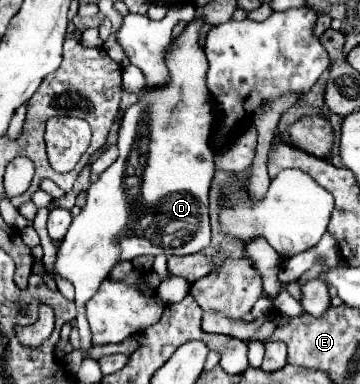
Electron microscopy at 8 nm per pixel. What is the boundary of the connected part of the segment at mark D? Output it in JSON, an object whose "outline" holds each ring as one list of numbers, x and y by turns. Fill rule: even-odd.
{"outline":[[193,18,193,20,185,26,185,30,183,30,177,38,171,40,171,44,169,44,169,48,167,48,167,52,165,52,165,64,167,64,167,70,169,70,169,82,163,84,163,86,147,88,147,90,143,92,143,96,141,96,131,108,125,110,125,116,123,116,121,128,119,128,119,136,117,136,119,156,117,156,117,160,99,176,99,180,97,180,95,184,89,186,89,190,87,190,87,204,85,204,85,208,73,218,71,228,67,230,67,234,65,234,65,238,63,238,63,244,61,244,59,252,57,252,55,272,61,274,63,278,67,278,67,280,75,286,75,304,77,304,77,317,75,322,79,330,81,343,81,348,79,348,79,350,81,350,81,354,83,354,83,360,89,360,89,358,87,358,87,352,89,352,89,348,91,348,91,330,85,315,85,304,87,304,87,300,97,292,99,284,109,276,109,270,111,270,117,262,121,262,121,260,133,260,135,256,143,256,143,254,149,254,149,256,157,256,157,254,165,254,165,256,189,256,189,254,201,252,201,250,207,248,209,242,211,242,211,226,209,226,209,188,211,188,213,174,215,174,215,164,213,164,213,154,215,154,215,152,213,152,211,146,209,146,209,136,211,136,209,124,213,124,213,96,211,96,211,92,209,92,209,88,207,88,207,68,209,68,209,64,207,64,207,58,205,58,205,52,203,52,201,44,199,44,199,36,201,36,201,28,203,28,203,26,205,26,205,18],[143,118,147,118,147,122,149,122,149,136,147,136,147,140,143,142,143,148,141,148,141,150,143,150,143,156,139,156,137,152,133,152,133,144,135,144,135,140,137,140,137,136,139,136,139,122,141,122]]}

